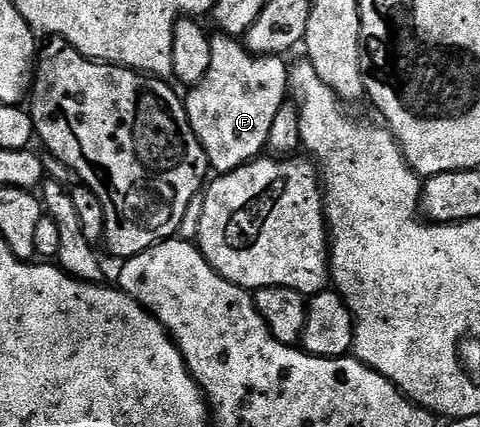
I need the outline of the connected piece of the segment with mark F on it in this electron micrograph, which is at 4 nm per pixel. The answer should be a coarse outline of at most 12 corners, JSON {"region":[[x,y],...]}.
{"region":[[215,35],[188,122],[215,173],[267,151],[287,103],[281,56]]}

